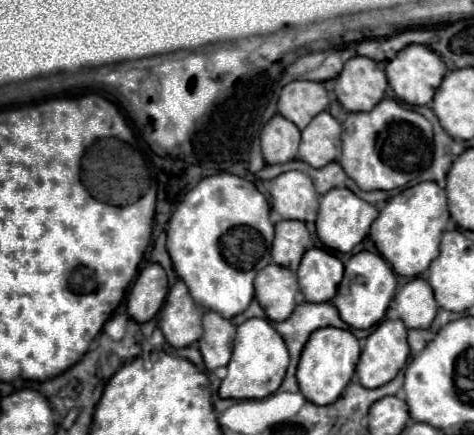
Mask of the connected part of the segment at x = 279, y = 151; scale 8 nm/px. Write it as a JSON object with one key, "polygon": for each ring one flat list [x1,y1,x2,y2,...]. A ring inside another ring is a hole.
{"polygon":[[274,115,268,125,264,125,260,133,262,141,262,155,268,165,288,163,296,159,298,145,300,145,300,129,292,125,292,121]]}

